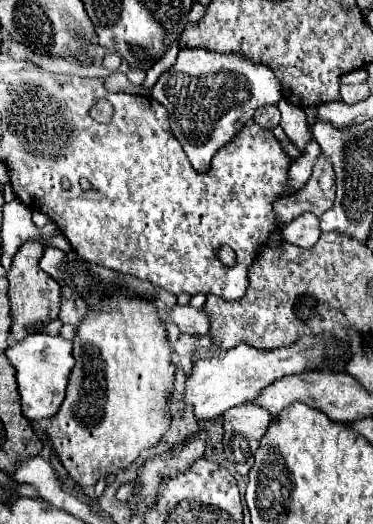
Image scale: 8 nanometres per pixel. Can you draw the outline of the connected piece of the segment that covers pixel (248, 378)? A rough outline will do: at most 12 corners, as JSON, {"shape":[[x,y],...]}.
{"shape":[[302,336],[262,352],[240,344],[194,362],[182,394],[198,422],[252,402],[282,376],[340,352]]}

